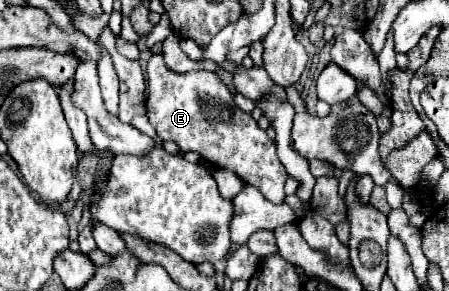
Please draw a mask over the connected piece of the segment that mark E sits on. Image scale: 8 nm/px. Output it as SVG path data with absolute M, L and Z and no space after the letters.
M162 54L148 60L148 118L162 140L172 140L182 152L198 152L216 168L232 170L246 184L258 188L262 196L274 204L282 204L286 170L278 162L276 146L264 130L258 128L250 114L234 106L234 94L220 82L214 72L198 70L188 74L174 74L166 68Z

